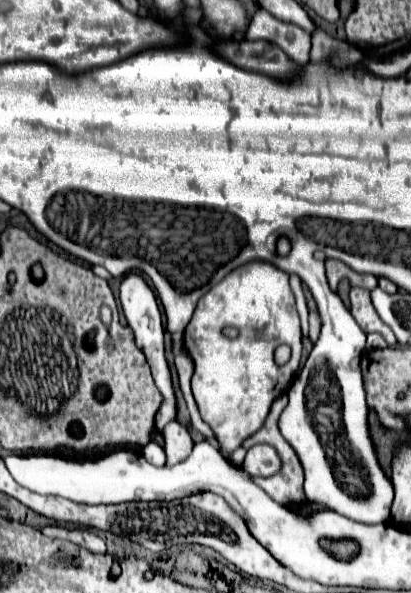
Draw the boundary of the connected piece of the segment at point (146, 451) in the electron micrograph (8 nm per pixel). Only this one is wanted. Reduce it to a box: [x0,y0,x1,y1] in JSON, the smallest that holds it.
[141,441,165,465]

